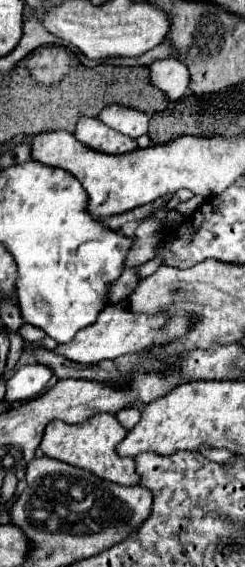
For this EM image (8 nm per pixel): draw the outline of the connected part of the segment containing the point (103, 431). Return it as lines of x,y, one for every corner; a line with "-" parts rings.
95,414
81,424
65,424
61,420
51,420
45,428
41,450
49,458
89,470
95,476
101,476
103,480
109,480
121,486
135,486
137,484
135,460
119,458
115,452
115,446
125,438
125,434
127,434
125,428
117,422
113,414

